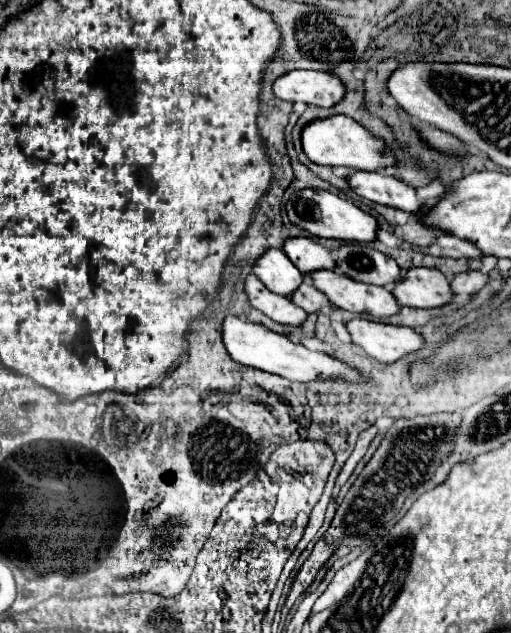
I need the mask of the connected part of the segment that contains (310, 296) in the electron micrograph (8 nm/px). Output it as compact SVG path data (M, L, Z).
M306 279L300 283L300 287L296 289L296 293L292 293L290 301L292 301L294 305L302 307L306 313L316 313L320 305L328 303L326 295L320 293L320 291L316 291L316 289L312 287L312 283L308 283Z

